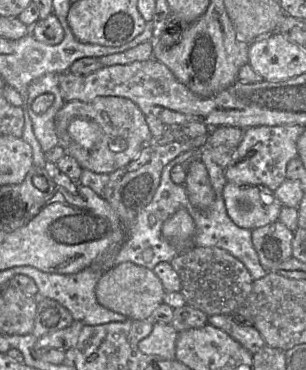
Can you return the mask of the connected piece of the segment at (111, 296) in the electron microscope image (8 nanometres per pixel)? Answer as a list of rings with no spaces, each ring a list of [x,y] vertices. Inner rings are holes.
[[[123,262],[107,270],[96,286],[97,301],[104,307],[127,316],[144,320],[163,303],[166,290],[153,270],[132,262]]]

